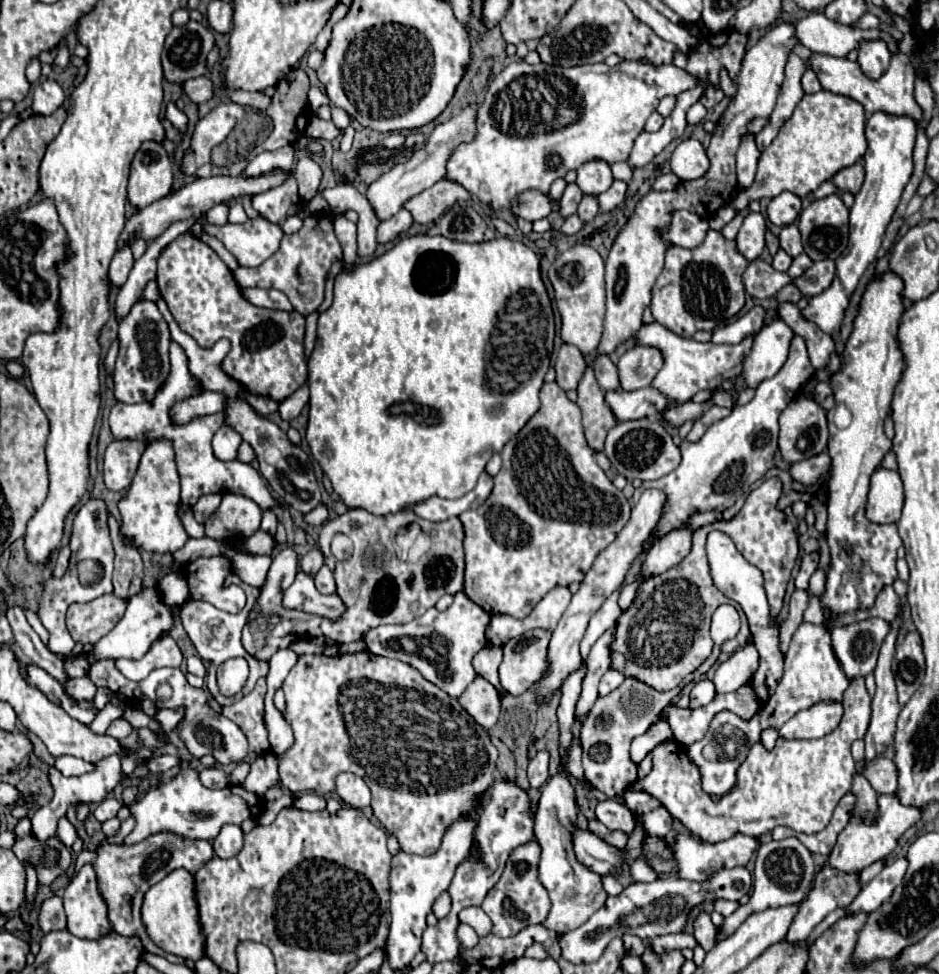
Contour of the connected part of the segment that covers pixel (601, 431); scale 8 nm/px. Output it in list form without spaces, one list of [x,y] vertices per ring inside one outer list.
[[[587,367],[585,375],[581,377],[577,393],[579,393],[577,405],[583,413],[583,429],[585,429],[589,447],[595,451],[601,451],[603,443],[605,443],[605,435],[617,423],[617,419],[613,417],[611,409],[607,407],[607,403],[603,399],[603,391],[597,385],[597,379],[595,379],[595,373],[591,367]]]

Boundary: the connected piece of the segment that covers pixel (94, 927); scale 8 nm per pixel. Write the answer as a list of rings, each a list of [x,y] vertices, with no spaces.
[[[83,865],[63,893],[67,913],[67,931],[81,939],[97,939],[111,933],[107,923],[107,905],[97,889],[97,877],[91,865]]]

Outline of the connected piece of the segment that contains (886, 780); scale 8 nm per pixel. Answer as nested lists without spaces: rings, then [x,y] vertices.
[[[877,757],[867,769],[863,771],[867,781],[873,785],[877,793],[895,793],[897,791],[897,767],[893,759]]]

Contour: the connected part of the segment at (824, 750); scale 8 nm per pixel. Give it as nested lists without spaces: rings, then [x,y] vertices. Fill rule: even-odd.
[[[853,679],[843,695],[843,717],[837,729],[821,739],[785,741],[779,739],[773,751],[765,751],[761,743],[749,749],[745,763],[737,771],[737,785],[717,803],[701,789],[697,765],[689,761],[685,745],[665,741],[653,751],[653,769],[643,779],[633,783],[633,789],[645,791],[665,805],[685,829],[701,841],[719,843],[741,831],[751,837],[765,835],[777,825],[791,827],[797,833],[819,833],[831,821],[839,799],[851,789],[851,779],[857,773],[851,757],[851,743],[861,739],[869,727],[871,697],[865,689],[865,679]]]

